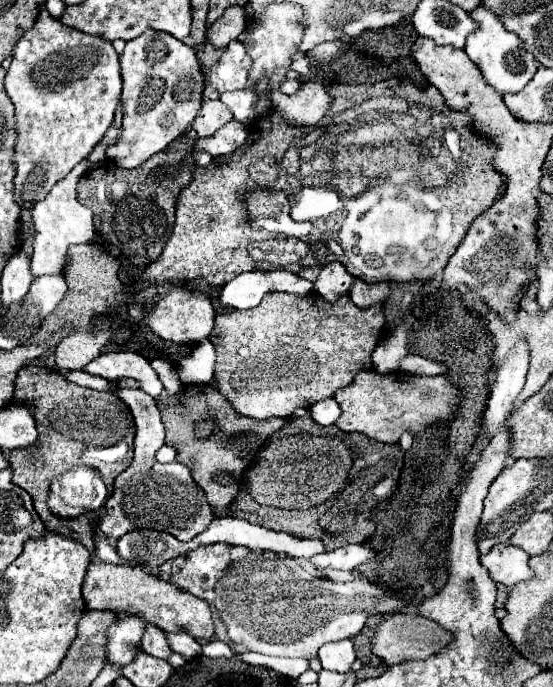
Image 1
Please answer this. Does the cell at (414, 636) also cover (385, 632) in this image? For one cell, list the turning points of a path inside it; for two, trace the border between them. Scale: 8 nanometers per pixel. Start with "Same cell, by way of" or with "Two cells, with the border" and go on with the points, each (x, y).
Same cell, by way of (400, 633)

